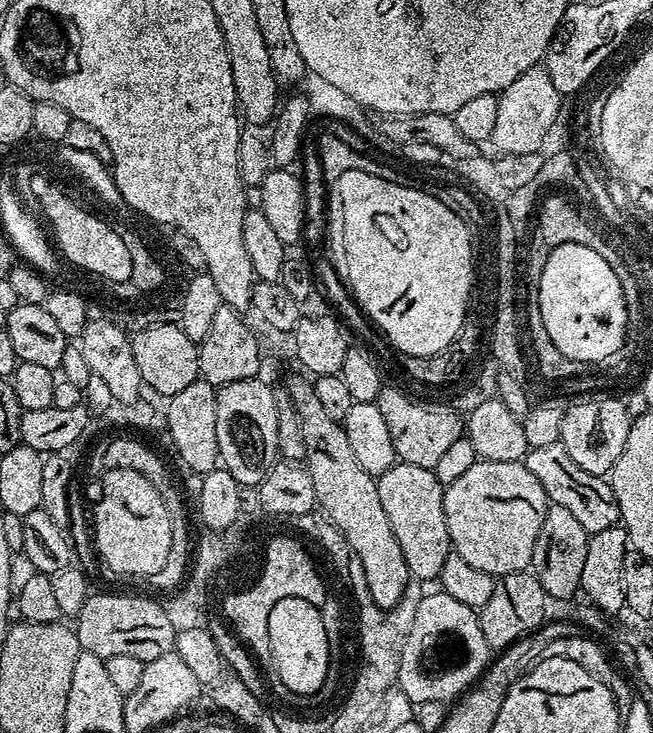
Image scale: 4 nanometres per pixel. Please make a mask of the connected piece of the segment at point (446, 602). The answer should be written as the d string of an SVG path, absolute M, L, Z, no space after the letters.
M433 590L418 602L417 613L402 643L396 684L416 706L435 700L452 702L481 679L489 663L490 649L486 638L482 638L477 609L462 606L450 594Z

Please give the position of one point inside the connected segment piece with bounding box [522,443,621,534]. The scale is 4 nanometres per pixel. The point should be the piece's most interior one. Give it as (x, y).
(590, 498)

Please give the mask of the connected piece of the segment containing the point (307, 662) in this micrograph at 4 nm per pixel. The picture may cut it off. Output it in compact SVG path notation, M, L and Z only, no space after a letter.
M282 598L270 610L269 618L271 667L276 667L276 676L285 688L285 693L314 695L326 680L330 663L330 649L323 626L321 609L302 598Z

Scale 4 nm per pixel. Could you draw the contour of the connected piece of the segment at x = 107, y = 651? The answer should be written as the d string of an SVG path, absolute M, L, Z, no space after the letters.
M108 592L89 595L80 615L75 617L76 637L83 651L98 655L103 660L114 654L127 654L150 661L176 647L177 630L165 612L165 605L155 604L144 596L111 596Z

